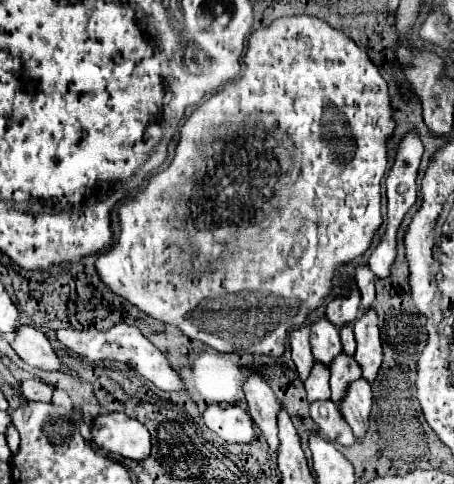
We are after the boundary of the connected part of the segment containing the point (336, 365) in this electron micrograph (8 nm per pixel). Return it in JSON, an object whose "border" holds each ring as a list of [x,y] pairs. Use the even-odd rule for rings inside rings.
{"border":[[[340,353],[332,365],[330,365],[330,389],[332,389],[332,401],[340,411],[340,403],[342,397],[346,395],[346,385],[350,385],[350,381],[356,381],[360,377],[360,367],[356,363],[354,357],[348,357],[346,353]]]}

